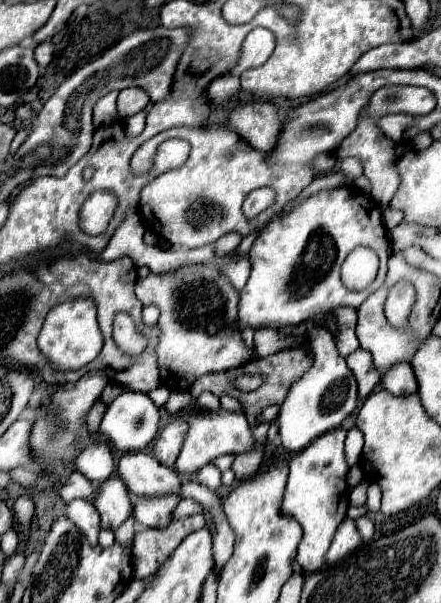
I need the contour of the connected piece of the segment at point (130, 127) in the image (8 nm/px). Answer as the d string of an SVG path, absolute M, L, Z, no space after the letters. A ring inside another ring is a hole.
M139 112L139 114L133 114L133 116L125 118L125 134L127 134L127 138L139 136L143 132L143 126L145 126L145 112Z

